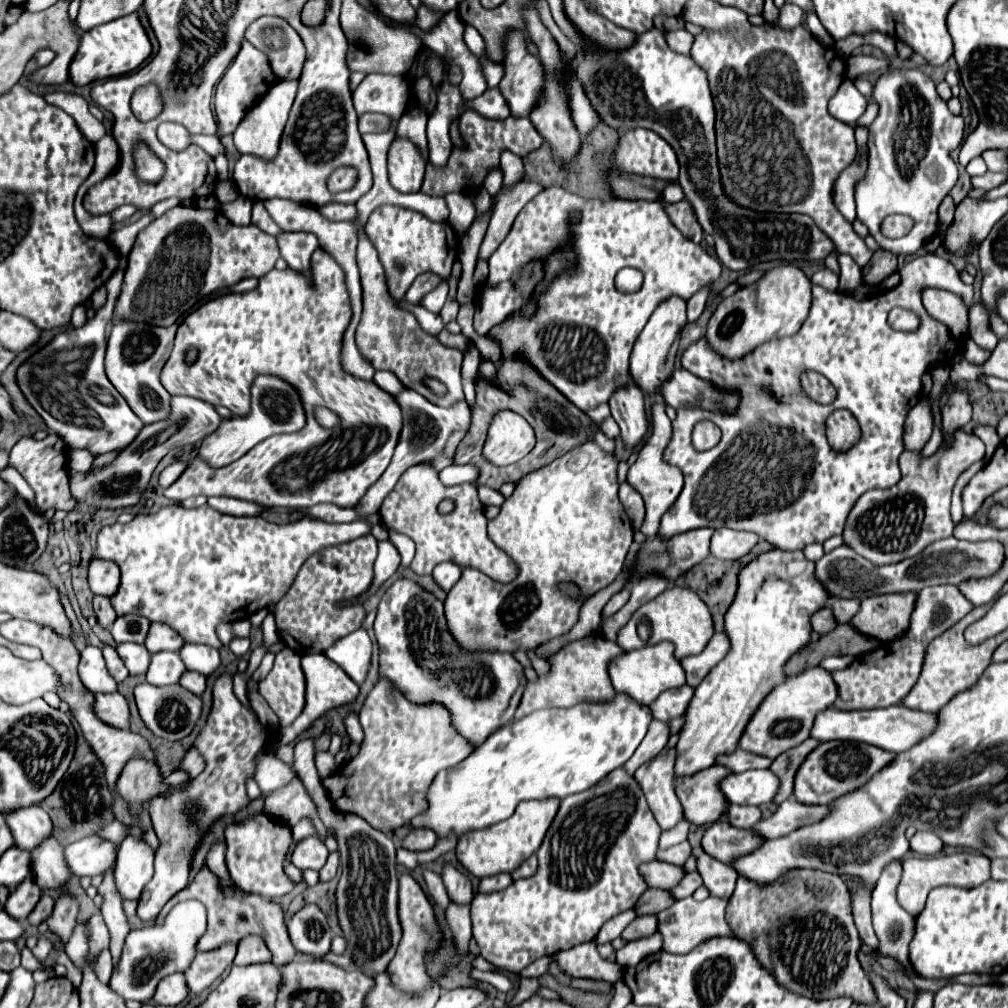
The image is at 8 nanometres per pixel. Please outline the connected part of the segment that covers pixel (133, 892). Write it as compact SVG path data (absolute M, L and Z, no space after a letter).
M126 836L120 844L118 860L114 868L116 890L124 900L138 900L144 886L154 874L154 852L146 842L138 842L134 836Z

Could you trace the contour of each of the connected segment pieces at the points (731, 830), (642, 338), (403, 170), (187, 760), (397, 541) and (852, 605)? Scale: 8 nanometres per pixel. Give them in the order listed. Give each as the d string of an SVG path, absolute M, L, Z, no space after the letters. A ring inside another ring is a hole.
M718 820L706 830L702 838L702 848L706 854L722 862L736 862L736 858L760 848L762 842L766 840L760 838L758 832L740 830L736 826L730 826L726 820Z
M676 296L672 300L664 300L656 312L650 316L648 324L644 326L644 332L640 332L632 356L630 356L630 376L632 382L644 392L644 394L654 394L660 392L662 384L670 380L674 372L674 360L676 360L676 350L674 342L680 336L682 326L686 326L686 302L678 300Z
M392 142L388 152L388 172L396 190L418 192L422 186L424 168L426 164L412 142Z
M190 748L190 750L184 754L184 760L182 760L180 768L188 770L188 772L190 772L190 778L196 778L196 776L204 770L204 758L200 756L200 752L198 752L196 748Z
M396 532L390 534L390 540L402 556L402 568L408 568L412 558L414 558L414 542L408 536L402 536L402 534L396 534Z
M834 598L832 600L832 612L840 624L850 622L858 610L860 610L860 600L856 600L856 598L848 598L848 600Z

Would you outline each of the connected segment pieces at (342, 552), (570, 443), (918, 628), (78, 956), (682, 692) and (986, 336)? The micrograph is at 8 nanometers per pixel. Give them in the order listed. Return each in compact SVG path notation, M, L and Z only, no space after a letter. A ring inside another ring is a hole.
M372 534L350 540L348 544L338 544L338 546L328 546L316 554L312 554L300 568L292 588L288 594L276 604L274 614L276 614L276 626L280 640L292 648L296 654L314 654L314 652L326 652L336 640L352 634L362 626L362 620L366 616L364 604L358 602L358 598L368 592L374 584L374 560L376 560L376 538Z
M502 356L494 364L496 364L496 374L498 374L496 384L484 384L484 380L478 380L476 404L472 406L472 424L470 424L470 430L464 436L464 440L458 444L454 462L456 464L470 464L470 462L476 464L480 470L480 478L476 484L484 484L484 486L498 490L504 482L518 482L528 472L546 466L554 458L566 454L568 450L580 446L580 444L590 442L592 434L596 432L596 424L590 420L588 414L580 412L580 408L576 408L572 402L568 402L568 398L562 392L556 392L556 388L552 388L552 384L548 384L548 380L544 382L540 372L536 372L536 368L532 370L532 364L528 364L528 360L524 360L522 356L516 356L516 358ZM502 408L514 410L528 420L528 424L536 432L536 446L522 460L518 460L510 466L498 468L484 458L482 446L486 440L486 426L490 424L494 412L502 410Z
M942 584L942 586L924 588L924 592L918 594L910 628L906 630L904 636L880 644L876 652L872 650L868 654L858 656L850 668L832 672L840 692L834 706L838 710L866 710L866 708L886 708L892 704L900 704L904 696L912 690L912 686L916 684L922 672L928 644L936 636L952 628L958 620L962 620L972 610L974 604L966 596L962 596L962 592L958 592L958 586Z
M82 924L76 926L72 938L66 944L66 954L70 956L70 960L80 968L84 964L84 956L88 952L88 942L86 942L86 930Z
M688 684L682 688L672 688L668 692L662 692L660 698L650 704L654 718L668 722L672 718L682 716L688 708L688 700L692 700L692 692L694 692L694 688Z
M976 302L972 308L970 308L970 326L968 326L968 336L982 348L988 348L988 350L994 350L996 346L996 336L994 332L988 328L988 312L986 308Z

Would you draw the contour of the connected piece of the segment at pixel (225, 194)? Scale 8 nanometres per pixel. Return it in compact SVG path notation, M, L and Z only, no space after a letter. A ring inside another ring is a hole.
M226 180L226 182L216 182L216 190L214 196L224 204L224 202L232 202L238 198L238 188L234 184L234 180Z

